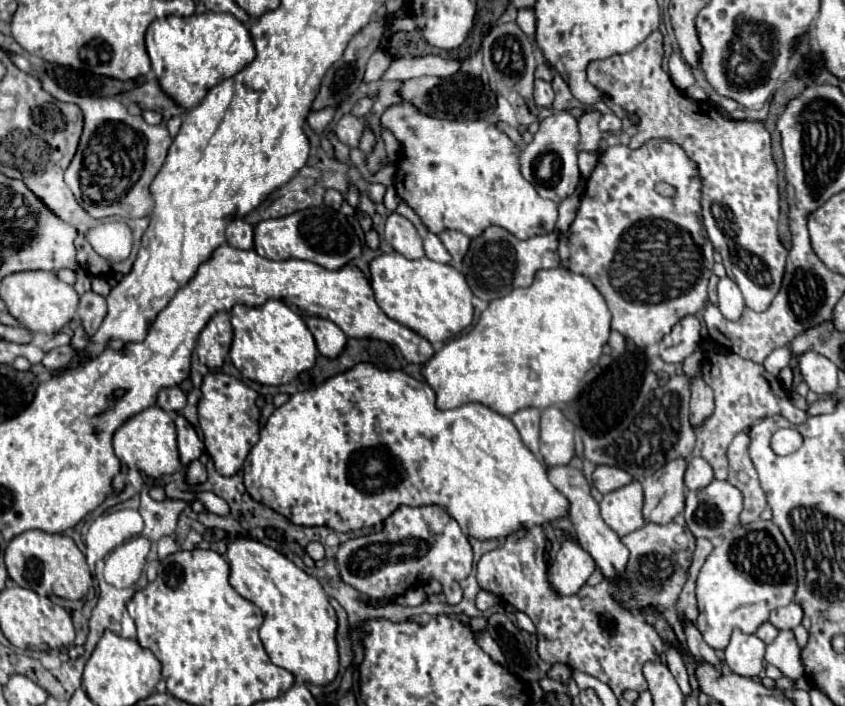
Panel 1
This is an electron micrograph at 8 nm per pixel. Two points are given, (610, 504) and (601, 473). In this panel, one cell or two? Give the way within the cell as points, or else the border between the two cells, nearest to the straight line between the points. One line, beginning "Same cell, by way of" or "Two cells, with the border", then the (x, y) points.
Two cells, with the border (603, 495), (611, 493), (611, 491), (615, 491), (615, 489), (620, 489), (621, 487), (624, 487), (625, 485), (632, 483), (635, 479)

